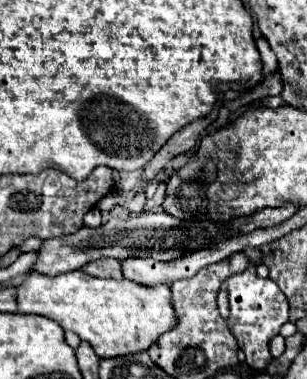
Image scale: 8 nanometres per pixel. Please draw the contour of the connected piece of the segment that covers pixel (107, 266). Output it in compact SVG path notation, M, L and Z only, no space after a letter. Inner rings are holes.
M97 259L83 265L83 271L93 277L109 277L109 279L123 279L121 261L119 259Z

